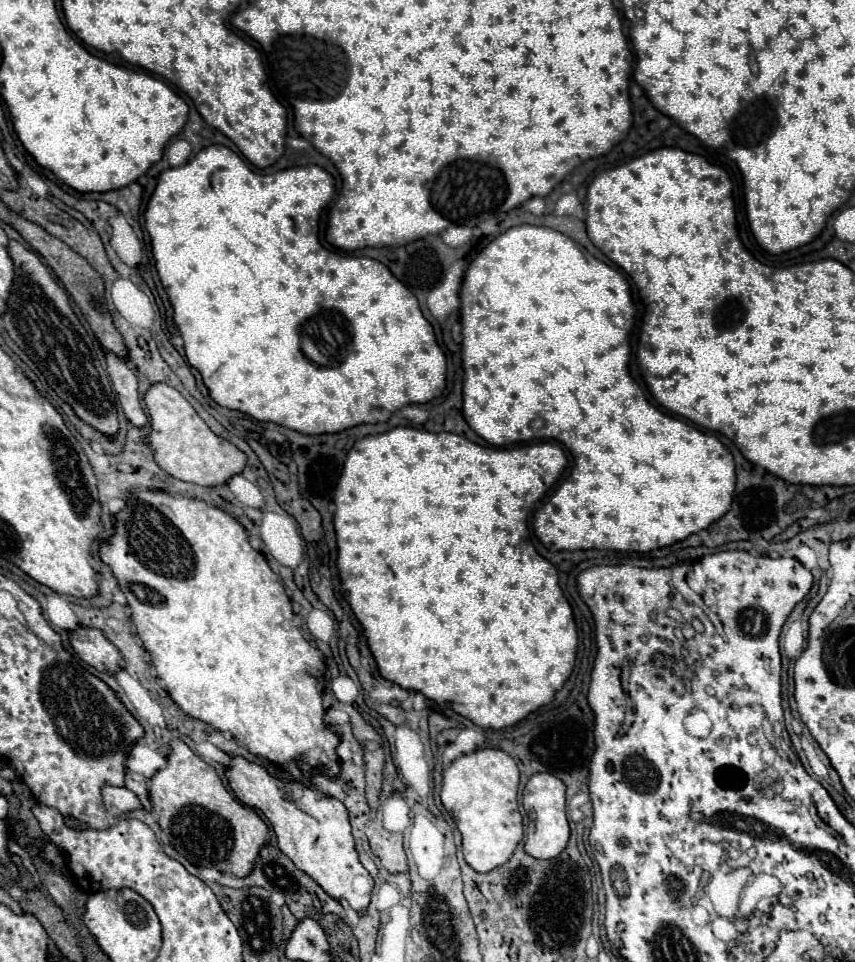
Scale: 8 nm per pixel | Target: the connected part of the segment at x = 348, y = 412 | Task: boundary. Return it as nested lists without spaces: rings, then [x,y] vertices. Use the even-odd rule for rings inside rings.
[[[208,146],[196,154],[194,160],[178,168],[168,168],[160,174],[154,194],[144,212],[146,230],[150,234],[152,254],[162,286],[174,308],[174,324],[184,340],[186,360],[202,376],[202,382],[210,398],[228,408],[252,416],[260,422],[274,422],[284,428],[302,434],[336,434],[358,424],[388,422],[388,418],[406,404],[426,404],[444,390],[446,358],[436,344],[430,322],[422,316],[412,292],[392,278],[392,272],[372,258],[346,258],[328,252],[318,242],[318,220],[320,214],[330,205],[335,195],[332,176],[320,166],[297,166],[280,170],[276,174],[254,174],[244,160],[226,146]]]

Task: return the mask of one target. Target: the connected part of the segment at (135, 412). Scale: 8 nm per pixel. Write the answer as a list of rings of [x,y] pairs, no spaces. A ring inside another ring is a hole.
[[[106,352],[106,372],[112,380],[112,386],[118,394],[118,400],[122,404],[122,410],[124,410],[126,418],[134,426],[144,426],[148,420],[146,420],[146,416],[142,412],[142,406],[140,406],[136,374],[128,368],[126,360],[118,358],[112,352]]]

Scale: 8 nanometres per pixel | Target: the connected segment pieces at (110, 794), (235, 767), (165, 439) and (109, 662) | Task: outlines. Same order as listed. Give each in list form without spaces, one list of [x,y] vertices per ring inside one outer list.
[[[104,786],[102,788],[102,800],[104,800],[106,810],[112,816],[120,816],[124,812],[140,808],[140,800],[136,798],[136,794],[124,786],[120,786],[120,788],[118,786]]]
[[[230,756],[226,778],[242,804],[260,810],[268,818],[276,834],[278,848],[296,864],[296,868],[314,878],[332,898],[346,898],[350,908],[354,908],[356,912],[366,910],[366,906],[370,904],[374,880],[358,862],[350,834],[348,812],[338,798],[318,798],[316,792],[302,782],[284,782],[280,778],[274,778],[264,766],[254,764],[242,756]]]
[[[152,384],[144,396],[144,404],[150,412],[150,434],[144,438],[144,444],[152,448],[156,464],[170,476],[198,486],[218,486],[226,484],[232,474],[242,472],[246,454],[218,438],[178,390],[168,384]]]
[[[76,628],[70,632],[70,646],[78,654],[80,660],[88,662],[100,672],[116,672],[120,670],[120,652],[118,648],[106,640],[106,636],[96,628]]]

